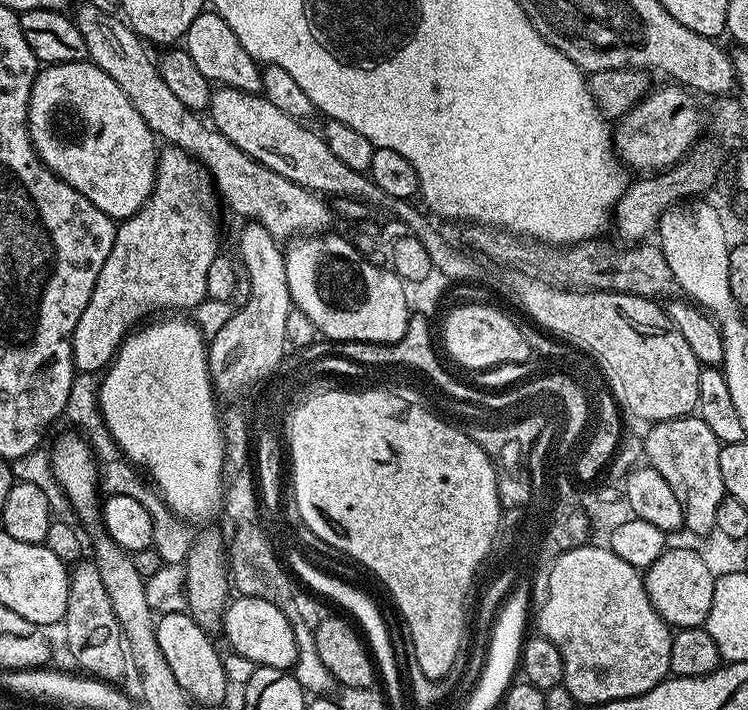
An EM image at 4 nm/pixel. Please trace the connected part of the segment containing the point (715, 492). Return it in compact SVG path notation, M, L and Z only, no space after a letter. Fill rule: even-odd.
M699 415L680 416L677 420L662 420L651 425L648 437L643 437L647 463L666 480L684 507L684 528L704 536L716 526L716 510L726 495L718 454L722 447L714 438L714 430L702 422Z

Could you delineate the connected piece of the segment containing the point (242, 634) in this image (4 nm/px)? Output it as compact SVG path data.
M237 595L235 599L227 607L224 621L231 651L252 666L291 669L296 661L295 632L282 610L258 597Z

